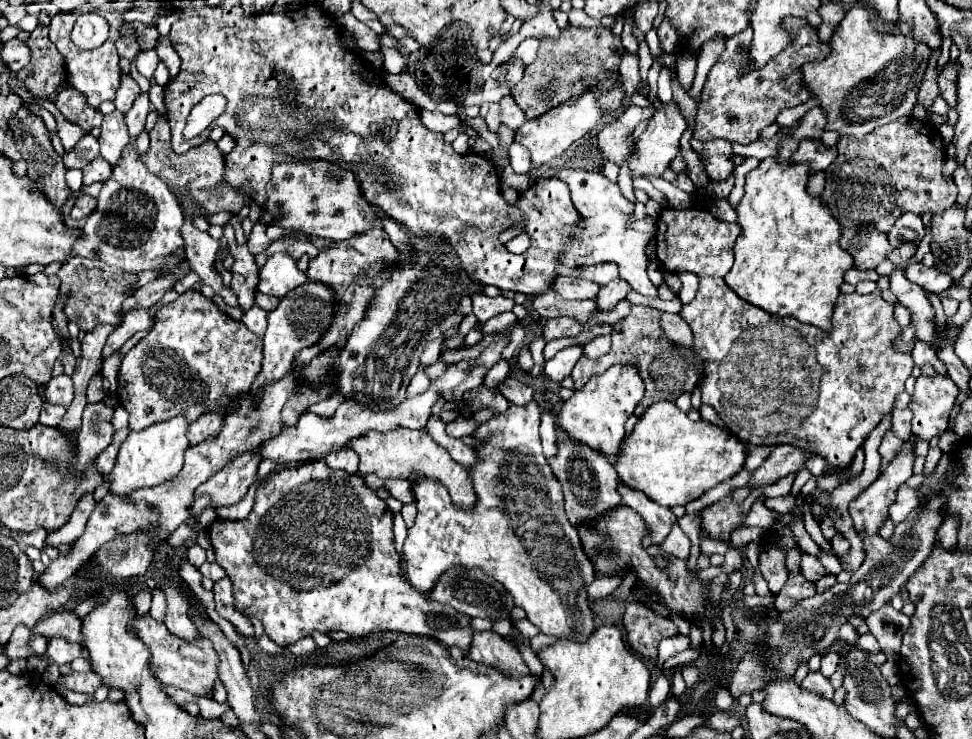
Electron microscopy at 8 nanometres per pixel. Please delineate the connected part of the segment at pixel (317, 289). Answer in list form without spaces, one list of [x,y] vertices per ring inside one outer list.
[[[308,280],[300,288],[292,290],[292,296],[280,300],[280,306],[268,314],[268,328],[264,334],[264,360],[260,374],[252,384],[250,391],[252,396],[258,396],[264,386],[274,384],[284,374],[288,374],[292,356],[296,356],[296,352],[300,352],[302,348],[316,344],[316,338],[320,338],[324,330],[328,330],[332,316],[334,316],[334,292],[330,292],[326,284],[316,284]]]

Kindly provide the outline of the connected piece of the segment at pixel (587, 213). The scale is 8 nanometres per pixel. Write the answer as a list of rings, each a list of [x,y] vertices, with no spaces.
[[[564,168],[556,172],[552,178],[564,180],[570,186],[574,206],[580,214],[578,230],[572,236],[570,246],[560,250],[558,262],[566,266],[588,266],[588,264],[600,264],[600,262],[616,262],[620,268],[620,276],[632,286],[632,290],[644,294],[644,296],[658,296],[656,286],[650,282],[646,274],[648,258],[644,254],[644,248],[652,240],[648,233],[632,230],[628,234],[628,220],[634,212],[634,206],[620,194],[618,184],[608,186],[608,178],[602,172],[586,172],[586,170],[570,170]]]

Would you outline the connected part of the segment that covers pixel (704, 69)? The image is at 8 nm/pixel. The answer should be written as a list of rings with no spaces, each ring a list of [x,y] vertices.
[[[712,40],[712,44],[704,44],[700,56],[698,56],[698,68],[696,68],[696,78],[694,84],[698,84],[698,88],[704,86],[708,70],[716,64],[718,56],[726,50],[726,42],[724,40]]]

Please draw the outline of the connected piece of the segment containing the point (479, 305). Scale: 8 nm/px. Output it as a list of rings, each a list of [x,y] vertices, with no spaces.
[[[486,294],[472,296],[472,312],[474,312],[474,316],[480,322],[486,322],[488,318],[492,318],[496,314],[502,314],[506,310],[512,310],[514,304],[516,302],[510,300],[510,298],[506,298],[506,296],[496,296],[496,298],[490,298]]]

